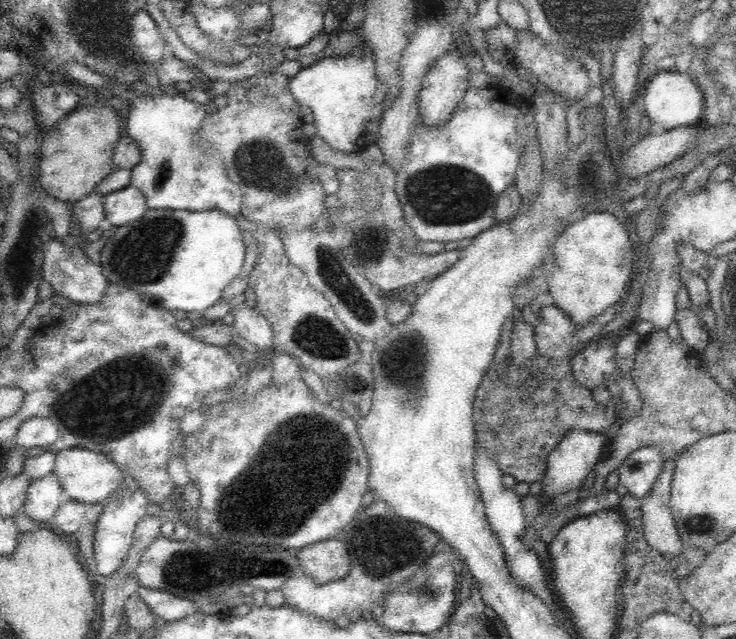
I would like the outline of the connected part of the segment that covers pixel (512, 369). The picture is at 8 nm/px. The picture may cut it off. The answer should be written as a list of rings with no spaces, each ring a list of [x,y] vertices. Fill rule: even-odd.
[[[536,354],[524,366],[518,365],[513,358],[508,363],[498,365],[492,361],[489,364],[475,392],[473,421],[477,444],[492,454],[502,474],[511,475],[517,482],[532,483],[544,478],[550,453],[566,432],[583,430],[602,433],[606,417],[604,406],[594,400],[592,390],[582,386],[574,377],[569,354],[561,359]]]

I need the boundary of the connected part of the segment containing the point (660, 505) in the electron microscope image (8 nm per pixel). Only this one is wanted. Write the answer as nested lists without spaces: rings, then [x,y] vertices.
[[[674,459],[665,462],[660,476],[640,501],[645,541],[654,550],[666,555],[676,554],[683,547],[669,502],[675,464]]]

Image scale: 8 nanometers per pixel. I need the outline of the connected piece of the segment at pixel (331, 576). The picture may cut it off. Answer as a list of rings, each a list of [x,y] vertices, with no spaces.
[[[339,539],[324,540],[296,553],[302,574],[320,585],[345,577],[351,567],[348,550]]]

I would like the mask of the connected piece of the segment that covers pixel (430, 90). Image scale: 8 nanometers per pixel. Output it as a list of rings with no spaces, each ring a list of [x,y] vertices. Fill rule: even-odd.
[[[456,49],[442,55],[441,58],[426,73],[419,92],[419,117],[420,122],[428,129],[442,128],[452,117],[455,108],[464,98],[469,86],[470,71],[465,66],[464,55]]]

